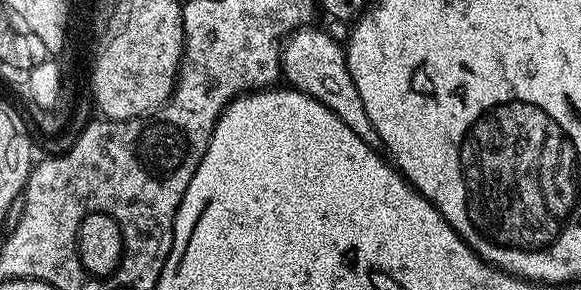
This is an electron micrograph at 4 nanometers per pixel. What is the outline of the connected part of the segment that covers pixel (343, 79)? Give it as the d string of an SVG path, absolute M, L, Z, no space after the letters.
M315 26L296 28L283 41L281 76L298 92L309 94L317 98L317 102L329 106L329 110L333 110L333 114L337 114L337 118L341 118L341 122L345 122L345 126L349 126L349 130L353 130L353 134L360 136L365 143L372 146L380 143L377 130L365 112L365 102L361 102L361 94L357 92L349 72L344 45L340 41L338 44L329 33L318 32Z

